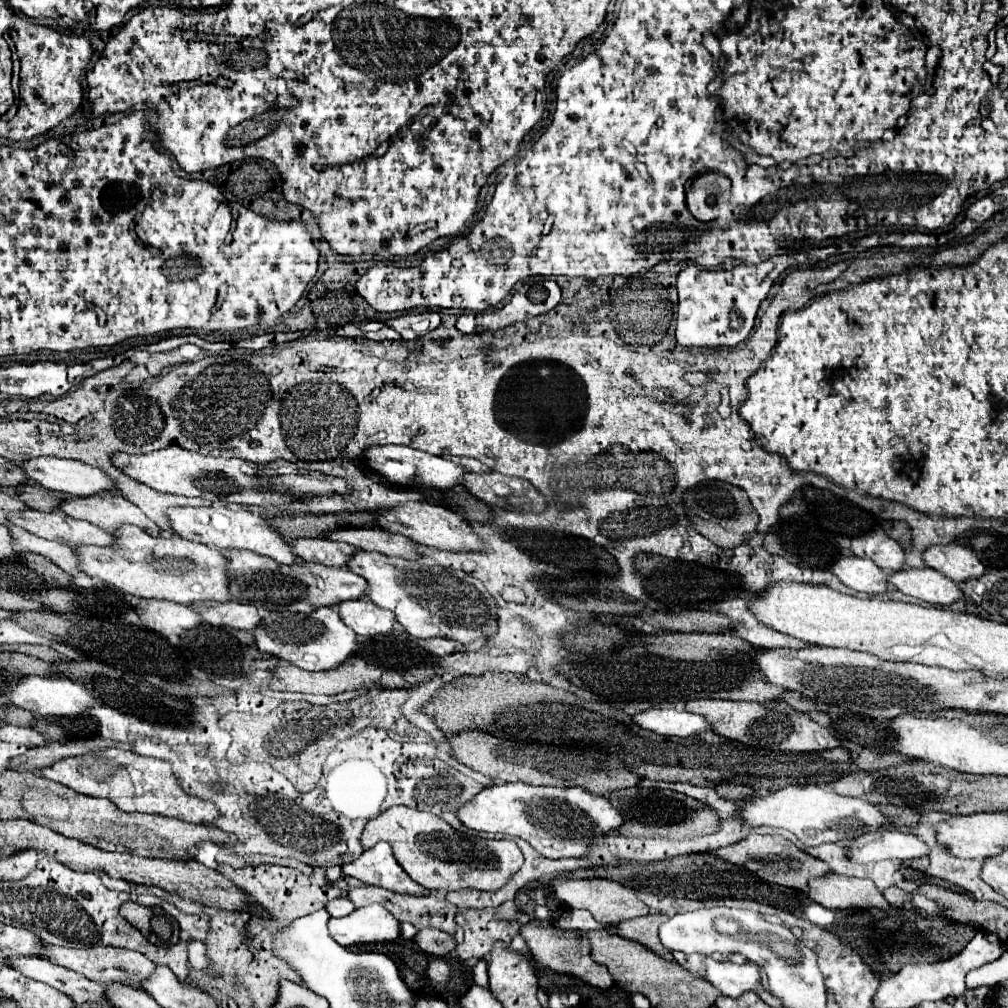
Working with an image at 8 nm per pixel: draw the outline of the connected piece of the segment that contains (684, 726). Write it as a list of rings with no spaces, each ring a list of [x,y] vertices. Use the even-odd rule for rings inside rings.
[[[654,708],[654,710],[634,714],[634,722],[638,722],[638,726],[652,730],[656,734],[678,736],[678,738],[696,736],[704,730],[710,730],[708,718],[686,710],[678,712],[674,708]]]

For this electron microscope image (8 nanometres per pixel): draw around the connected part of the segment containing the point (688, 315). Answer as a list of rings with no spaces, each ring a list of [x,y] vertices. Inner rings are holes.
[[[790,256],[768,260],[768,266],[740,264],[732,270],[706,270],[690,264],[678,274],[678,318],[676,340],[686,348],[734,348],[746,340],[754,326],[760,302],[768,296],[770,286],[782,270],[794,264]]]

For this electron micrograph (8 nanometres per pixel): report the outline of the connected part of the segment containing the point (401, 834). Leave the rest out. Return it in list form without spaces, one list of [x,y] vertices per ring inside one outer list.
[[[394,806],[370,820],[362,832],[364,850],[372,848],[378,842],[388,842],[394,850],[394,858],[404,868],[404,872],[424,886],[426,890],[498,890],[504,886],[512,874],[522,866],[524,858],[514,840],[488,840],[466,836],[454,830],[446,820],[432,812],[420,812],[416,808]]]

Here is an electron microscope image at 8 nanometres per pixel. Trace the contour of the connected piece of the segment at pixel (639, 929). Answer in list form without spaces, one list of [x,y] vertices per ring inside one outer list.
[[[646,914],[646,916],[636,916],[626,922],[618,924],[618,934],[630,940],[638,940],[644,946],[650,946],[656,954],[662,954],[662,958],[672,958],[672,954],[660,944],[658,940],[658,928],[664,922],[662,914]]]

